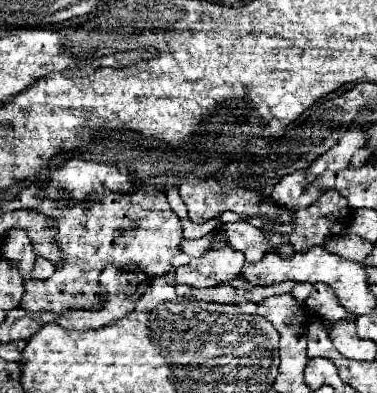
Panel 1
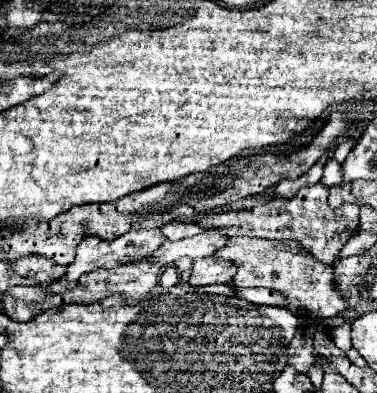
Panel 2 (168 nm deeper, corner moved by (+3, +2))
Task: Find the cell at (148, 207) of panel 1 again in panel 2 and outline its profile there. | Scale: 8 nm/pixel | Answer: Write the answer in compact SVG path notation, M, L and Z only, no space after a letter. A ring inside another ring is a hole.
M151 228L151 230L133 230L129 232L129 236L121 236L113 242L105 242L105 240L99 240L95 236L87 236L81 240L81 244L77 246L77 256L73 260L71 266L67 266L67 274L63 276L63 280L59 282L53 282L49 284L49 290L51 292L65 292L73 286L77 286L77 280L81 274L85 272L93 272L97 268L117 268L121 264L129 264L129 262L135 262L139 258L145 258L149 254L153 254L161 244L163 244L165 238L161 238L161 228Z

